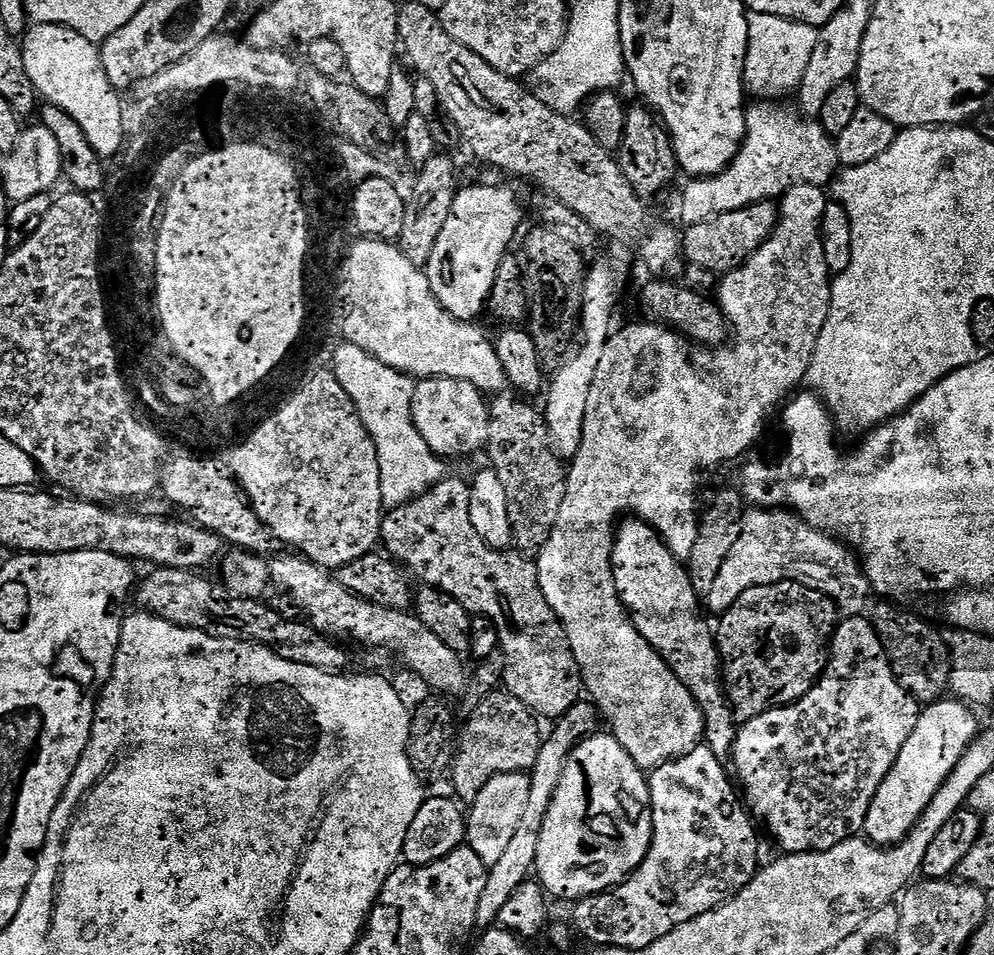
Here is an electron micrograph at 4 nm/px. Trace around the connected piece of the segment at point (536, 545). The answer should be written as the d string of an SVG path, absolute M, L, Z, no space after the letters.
M500 394L489 403L486 457L492 463L489 464L491 471L498 474L502 487L506 489L515 551L539 554L556 526L568 482L565 465L552 444L543 411L524 400L527 399Z

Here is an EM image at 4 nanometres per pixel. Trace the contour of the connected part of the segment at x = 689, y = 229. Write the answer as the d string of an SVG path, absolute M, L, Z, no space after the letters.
M759 200L757 204L746 206L742 210L734 210L716 217L715 220L707 220L706 222L698 222L697 224L689 224L682 232L682 256L691 266L700 266L703 271L715 274L723 274L732 272L734 269L743 264L748 257L754 254L754 250L758 250L758 246L762 246L762 242L768 240L768 236L776 229L776 217L778 208L772 200Z

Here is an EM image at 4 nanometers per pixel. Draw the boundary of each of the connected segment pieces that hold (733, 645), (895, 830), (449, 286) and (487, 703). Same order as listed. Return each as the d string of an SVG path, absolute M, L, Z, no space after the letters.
M783 580L746 590L746 594L738 597L719 620L714 635L722 661L722 681L737 721L743 722L758 718L771 708L785 708L795 700L801 700L816 685L828 660L828 646L836 631L838 613L836 603L830 598L793 580Z
M945 698L927 705L918 718L918 726L910 730L910 738L906 738L906 746L902 746L902 754L894 762L890 774L878 786L874 794L874 802L870 802L870 810L864 819L863 835L874 844L891 846L897 844L904 835L916 825L941 783L970 746L976 737L975 711L967 703L956 698Z
M472 184L469 188L461 187L454 198L454 206L450 206L450 218L446 218L446 226L442 226L442 234L438 234L438 242L434 242L434 254L430 254L426 271L430 290L434 290L434 298L456 320L472 322L484 308L488 295L497 287L496 271L500 269L504 257L509 255L512 239L520 228L520 219L524 212L520 209L520 200L512 188L504 184Z
M506 690L491 692L487 698L463 721L454 745L450 769L452 788L461 801L471 802L476 795L494 778L503 772L528 772L536 765L540 753L542 732L537 717L518 698Z

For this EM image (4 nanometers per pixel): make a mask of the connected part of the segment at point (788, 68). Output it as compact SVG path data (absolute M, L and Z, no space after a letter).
M761 12L751 13L748 17L748 56L744 59L744 87L749 93L752 92L753 97L759 98L764 102L776 102L781 98L784 98L784 95L787 92L795 93L799 89L800 83L802 82L802 74L806 74L806 65L810 62L810 54L814 52L814 42L816 41L817 29L811 24L800 24L796 20L787 20L781 16L775 16L774 14L762 14Z

